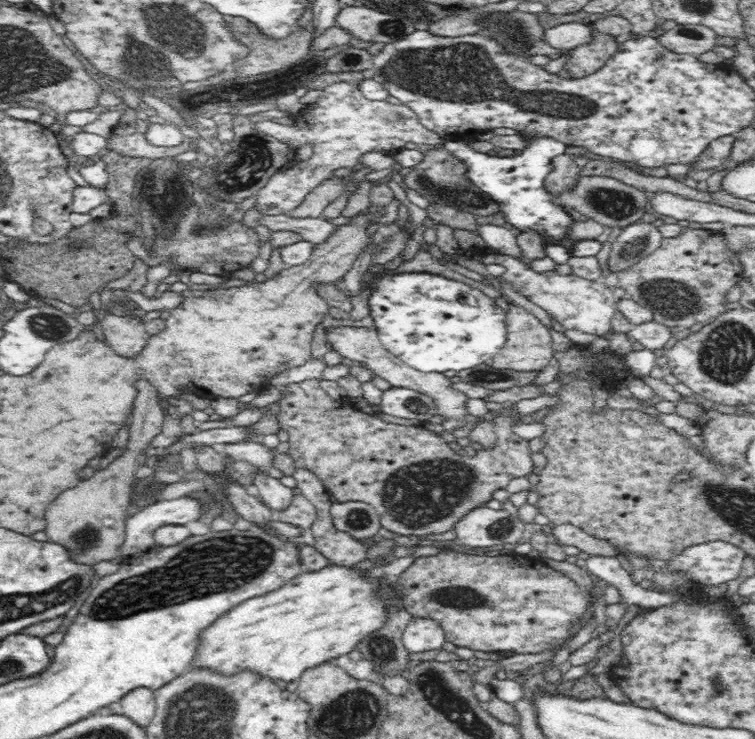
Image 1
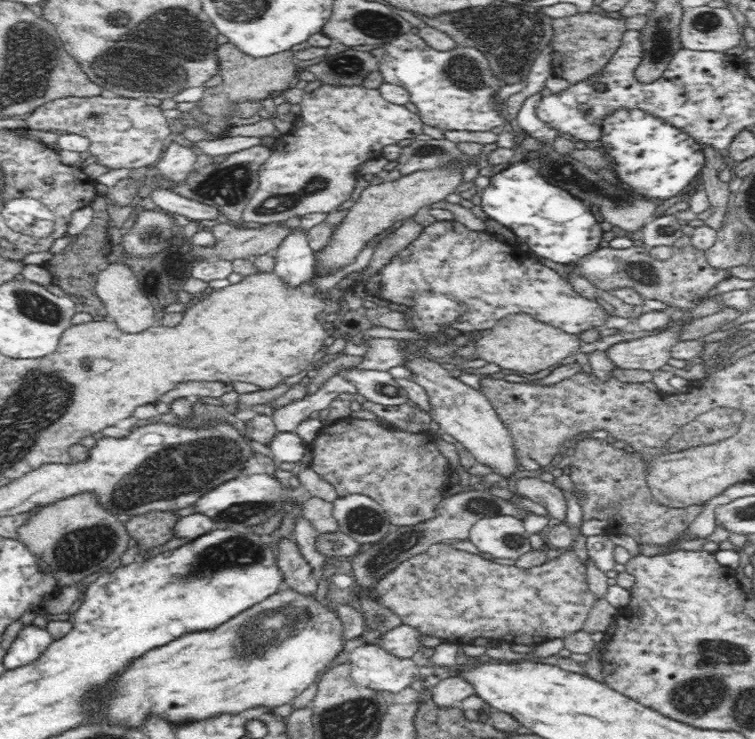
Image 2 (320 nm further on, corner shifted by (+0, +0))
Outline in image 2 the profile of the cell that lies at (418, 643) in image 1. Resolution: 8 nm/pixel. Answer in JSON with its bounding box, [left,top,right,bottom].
[374,625,423,659]

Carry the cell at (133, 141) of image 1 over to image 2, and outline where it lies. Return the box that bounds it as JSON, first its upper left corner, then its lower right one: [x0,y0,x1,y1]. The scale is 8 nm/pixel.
[23,93,172,170]

